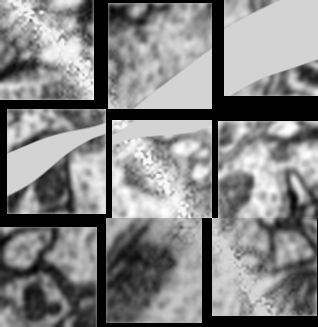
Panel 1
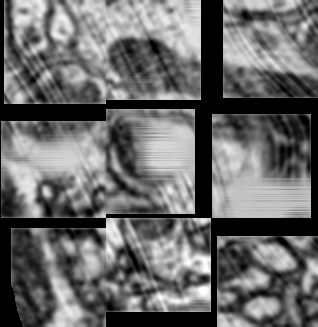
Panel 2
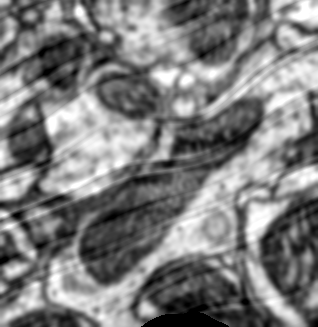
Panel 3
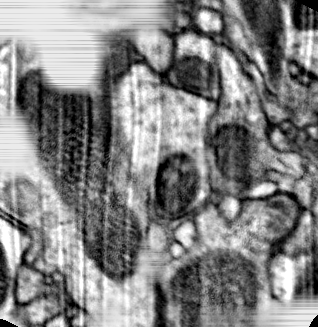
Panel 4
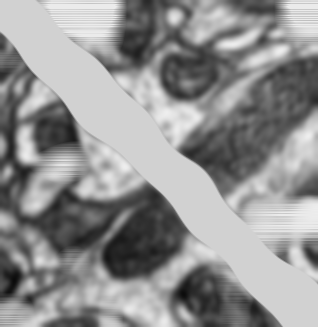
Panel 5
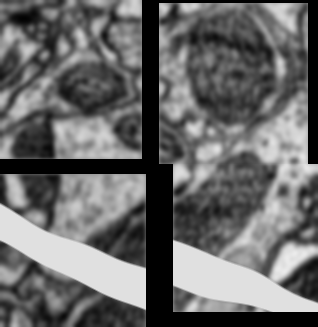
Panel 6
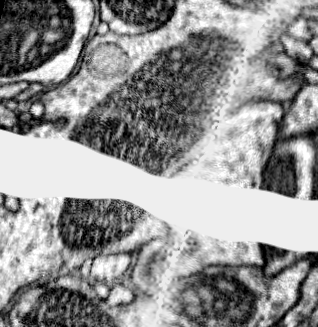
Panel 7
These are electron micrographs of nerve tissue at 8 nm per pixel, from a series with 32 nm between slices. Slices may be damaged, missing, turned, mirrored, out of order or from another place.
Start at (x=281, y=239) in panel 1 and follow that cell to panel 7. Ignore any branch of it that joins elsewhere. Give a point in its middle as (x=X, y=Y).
(x=7, y=91)

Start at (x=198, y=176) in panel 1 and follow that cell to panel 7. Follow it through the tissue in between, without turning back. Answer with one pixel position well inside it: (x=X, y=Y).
(x=110, y=267)

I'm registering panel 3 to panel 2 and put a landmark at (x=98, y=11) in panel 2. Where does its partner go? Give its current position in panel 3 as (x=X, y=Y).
(x=303, y=75)

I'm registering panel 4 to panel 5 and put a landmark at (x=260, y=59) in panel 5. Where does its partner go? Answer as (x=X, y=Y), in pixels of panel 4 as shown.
(x=156, y=231)

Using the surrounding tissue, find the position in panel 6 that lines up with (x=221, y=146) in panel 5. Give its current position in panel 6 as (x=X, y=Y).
(x=208, y=211)

